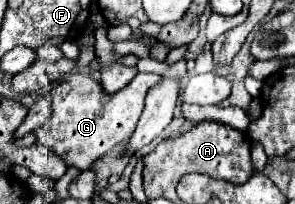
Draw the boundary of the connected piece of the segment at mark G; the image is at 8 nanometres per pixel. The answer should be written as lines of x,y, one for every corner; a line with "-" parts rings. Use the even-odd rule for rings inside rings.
71,74
65,82
51,90
53,112
49,120
35,130
37,144
59,154
69,166
79,170
91,168
109,150
133,136
141,118
145,94
149,86
155,86
159,80
161,76
157,74
137,74
125,88
109,94
89,74
-
103,98
107,98
107,102
103,102

